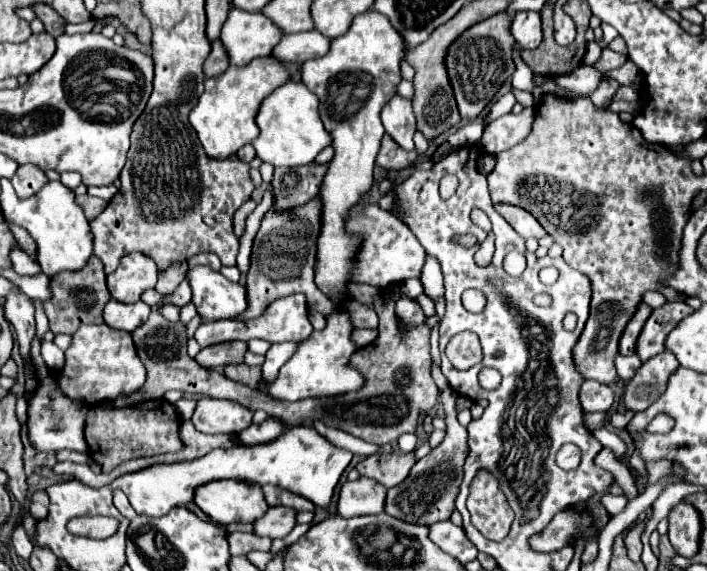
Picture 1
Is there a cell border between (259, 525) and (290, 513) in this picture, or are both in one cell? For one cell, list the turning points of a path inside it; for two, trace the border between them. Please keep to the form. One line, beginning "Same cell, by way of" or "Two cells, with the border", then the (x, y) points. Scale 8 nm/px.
Same cell, by way of (277, 518), (288, 518)

